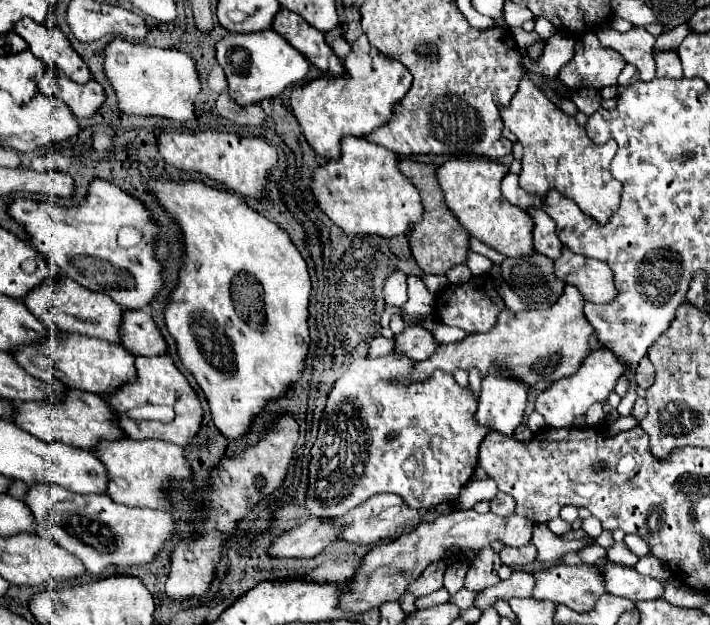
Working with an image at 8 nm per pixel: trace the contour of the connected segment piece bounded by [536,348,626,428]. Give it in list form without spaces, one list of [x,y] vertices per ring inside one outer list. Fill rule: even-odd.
[[[598,348],[598,350],[594,350],[594,354],[590,354],[582,362],[582,368],[574,376],[554,382],[548,390],[544,390],[536,398],[536,412],[544,416],[546,426],[550,426],[550,428],[572,426],[574,418],[584,416],[586,410],[590,408],[590,404],[606,402],[608,394],[614,390],[616,380],[622,374],[626,374],[626,366],[614,356],[614,352],[610,352],[610,348]]]

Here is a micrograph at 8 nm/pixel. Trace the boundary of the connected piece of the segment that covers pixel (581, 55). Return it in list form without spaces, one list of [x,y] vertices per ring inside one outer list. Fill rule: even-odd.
[[[594,32],[584,34],[574,48],[574,58],[562,68],[558,80],[562,80],[570,88],[596,88],[602,90],[606,86],[616,86],[618,76],[626,60],[620,52],[600,46]]]

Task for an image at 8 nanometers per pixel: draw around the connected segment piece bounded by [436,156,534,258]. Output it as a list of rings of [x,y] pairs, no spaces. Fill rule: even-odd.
[[[467,156],[454,157],[450,162],[444,162],[438,170],[438,182],[444,192],[444,202],[448,208],[458,214],[458,220],[470,232],[470,236],[478,238],[486,246],[510,256],[530,256],[534,254],[534,220],[532,216],[514,204],[510,204],[502,192],[500,182],[508,174],[508,166],[486,158],[471,158]]]

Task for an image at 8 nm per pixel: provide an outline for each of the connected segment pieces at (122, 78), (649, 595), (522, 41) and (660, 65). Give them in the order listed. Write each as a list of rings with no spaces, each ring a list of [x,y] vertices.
[[[114,38],[106,46],[104,72],[116,90],[122,112],[140,116],[162,116],[176,122],[194,118],[194,100],[200,92],[200,80],[196,62],[188,54],[180,50],[164,50]]]
[[[596,562],[602,570],[606,590],[614,596],[628,598],[632,602],[642,602],[642,600],[660,600],[664,596],[664,582],[642,576],[634,568],[626,568],[614,562]]]
[[[512,28],[512,36],[514,36],[514,40],[516,40],[518,46],[530,46],[532,42],[540,40],[540,38],[536,36],[536,32],[526,32],[526,30],[522,30],[522,28]]]
[[[674,50],[660,52],[654,56],[654,60],[656,60],[656,76],[658,78],[670,78],[670,80],[682,78],[682,64],[680,64],[678,52],[674,52]]]

